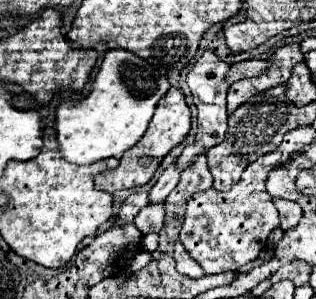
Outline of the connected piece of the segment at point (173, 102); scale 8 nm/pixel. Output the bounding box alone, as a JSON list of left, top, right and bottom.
[96,87,190,193]

